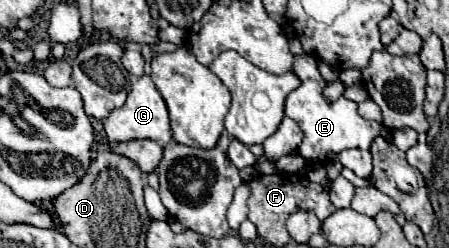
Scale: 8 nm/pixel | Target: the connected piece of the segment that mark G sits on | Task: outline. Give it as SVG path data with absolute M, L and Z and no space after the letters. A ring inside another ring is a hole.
M141 76L141 78L133 80L133 88L131 88L123 108L111 112L109 118L105 120L105 134L107 134L109 142L127 142L127 140L147 138L147 140L157 140L161 146L165 146L173 140L167 104L149 76Z

